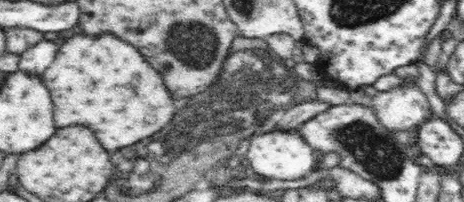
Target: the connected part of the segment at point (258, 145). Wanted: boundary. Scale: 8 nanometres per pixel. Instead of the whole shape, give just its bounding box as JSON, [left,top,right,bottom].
[246,130,315,180]

